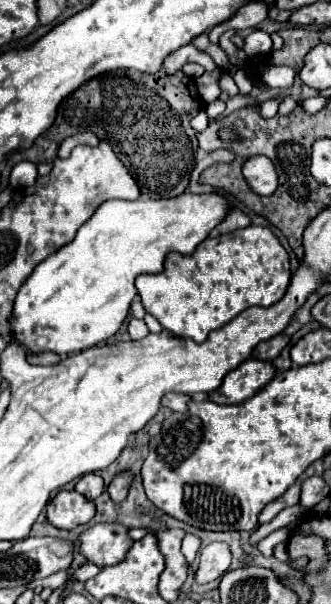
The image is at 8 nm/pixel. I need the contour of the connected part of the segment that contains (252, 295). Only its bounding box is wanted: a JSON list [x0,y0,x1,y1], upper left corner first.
[136,225,290,343]

